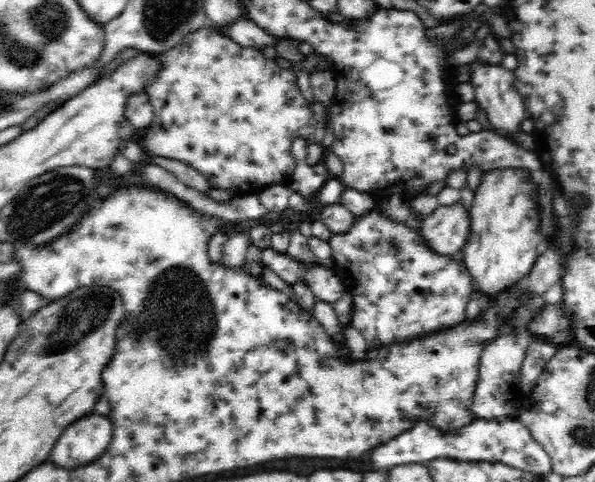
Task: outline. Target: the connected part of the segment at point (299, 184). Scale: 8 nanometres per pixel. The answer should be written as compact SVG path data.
M301 139L295 140L291 146L291 154L295 157L297 166L293 170L288 186L292 191L308 196L321 191L333 174L323 162L317 162L315 165L307 164L305 146L306 143Z

